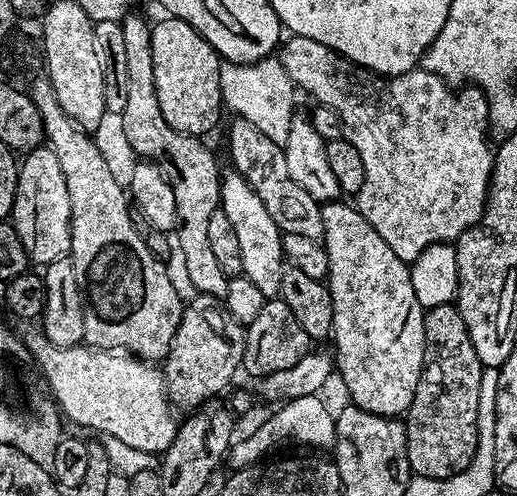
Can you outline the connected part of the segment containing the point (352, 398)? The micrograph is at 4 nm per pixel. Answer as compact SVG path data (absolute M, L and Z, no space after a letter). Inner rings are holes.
M338 199L336 201L324 202L321 205L323 231L325 232L323 244L327 251L327 263L329 264L327 284L329 286L329 294L331 295L331 303L333 304L331 342L333 341L334 347L337 348L337 353L335 352L335 369L339 377L341 373L341 381L345 384L346 391L349 392L348 400L352 404L357 405L363 411L371 411L375 415L400 418L411 407L411 399L415 395L415 387L419 383L419 375L423 367L426 310L421 308L419 299L415 299L415 287L411 287L410 266L407 262L399 259L399 255L395 255L395 251L391 251L391 247L387 247L387 243L383 243L383 235L379 235L379 231L375 231L375 227L371 227L371 223L367 223L367 219L363 219L363 215L357 210L356 204L349 203L349 205L344 205L343 202L344 200Z

